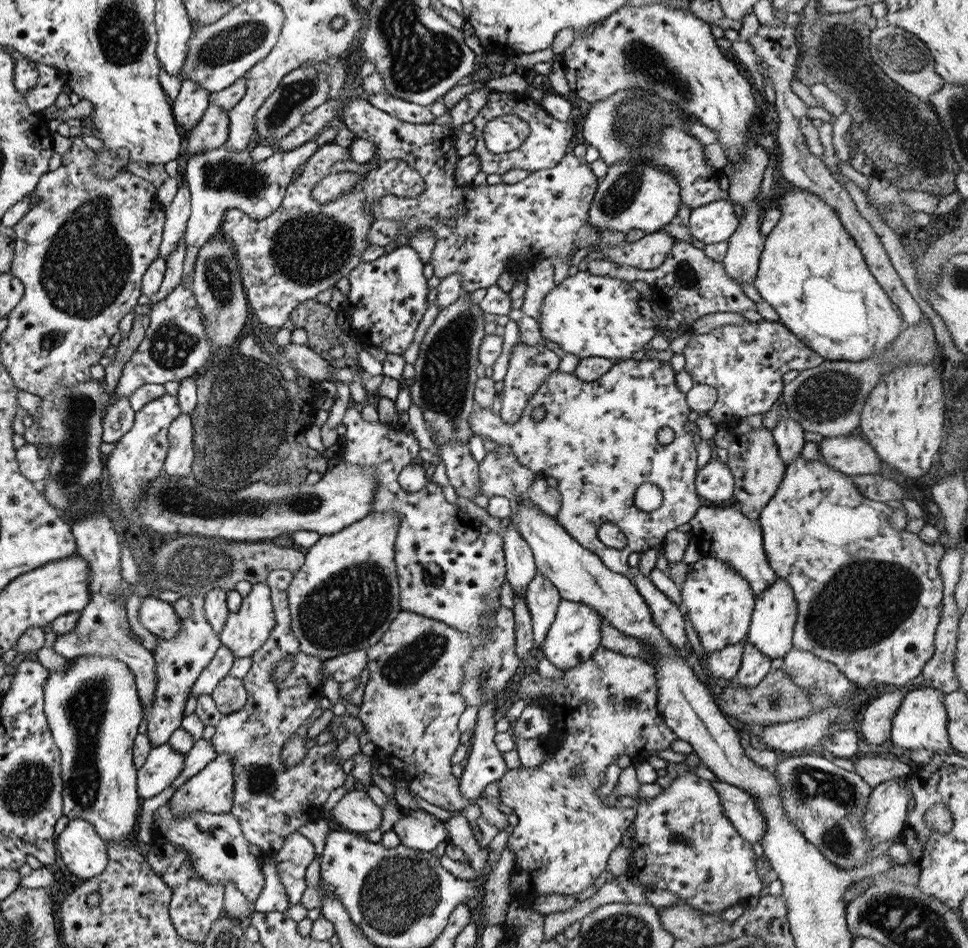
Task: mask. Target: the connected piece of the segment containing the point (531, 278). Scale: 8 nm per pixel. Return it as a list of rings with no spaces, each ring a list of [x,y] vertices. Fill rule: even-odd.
[[[543,260],[538,266],[529,268],[527,275],[527,287],[523,295],[522,312],[536,320],[541,319],[540,309],[544,297],[555,285],[554,266],[549,260]]]

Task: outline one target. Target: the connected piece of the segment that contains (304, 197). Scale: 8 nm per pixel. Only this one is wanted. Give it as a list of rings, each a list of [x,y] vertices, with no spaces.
[[[334,143],[324,144],[308,160],[298,178],[287,186],[281,205],[271,216],[254,221],[241,210],[231,208],[222,218],[220,232],[232,243],[241,266],[243,287],[250,309],[256,313],[263,328],[271,331],[282,328],[281,326],[289,319],[289,314],[301,302],[317,298],[318,293],[336,286],[341,278],[349,278],[350,273],[362,262],[361,254],[370,245],[367,239],[368,229],[375,222],[370,210],[375,200],[388,195],[414,198],[424,190],[425,182],[419,172],[408,168],[404,160],[388,160],[380,168],[369,170],[360,183],[337,199],[326,204],[315,201],[311,195],[314,186],[331,174],[330,169],[334,164],[348,159],[350,159],[348,147],[344,148]]]

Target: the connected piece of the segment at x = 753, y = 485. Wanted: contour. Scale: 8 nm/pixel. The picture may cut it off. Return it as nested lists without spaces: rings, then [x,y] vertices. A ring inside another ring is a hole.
[[[763,426],[740,434],[728,449],[727,465],[735,478],[733,497],[738,500],[740,511],[749,519],[758,519],[762,509],[778,490],[787,467],[773,433]]]

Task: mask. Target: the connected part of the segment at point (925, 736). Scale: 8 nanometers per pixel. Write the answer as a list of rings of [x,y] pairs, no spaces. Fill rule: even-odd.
[[[930,687],[913,688],[902,700],[902,705],[898,707],[898,712],[893,718],[890,744],[909,752],[911,750],[934,750],[942,753],[951,751],[951,744],[948,738],[947,720],[948,715],[944,708],[944,692],[942,690],[932,690]]]

